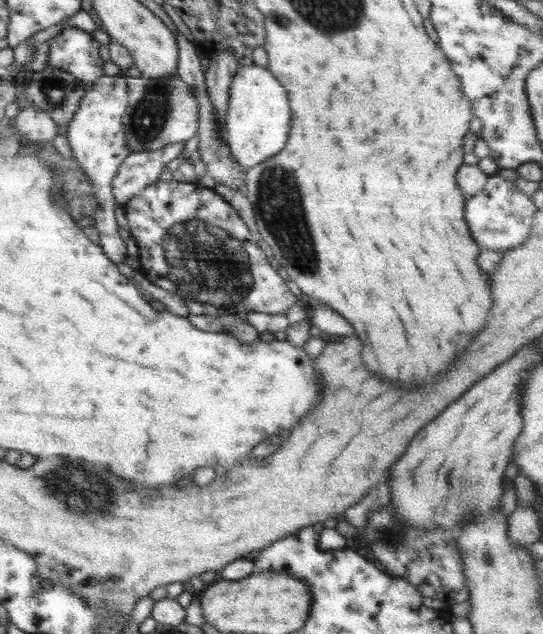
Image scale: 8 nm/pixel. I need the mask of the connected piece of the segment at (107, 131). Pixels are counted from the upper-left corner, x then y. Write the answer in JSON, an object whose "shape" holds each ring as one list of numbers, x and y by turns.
{"shape":[[101,77,81,98,79,110,67,126,67,139,71,146,73,158,86,173,87,180,93,186,95,199,99,208,93,215,94,226,100,233,100,246,105,255,116,265,127,257,126,243,119,236,120,227,115,220,117,203,111,191,111,182,121,163,133,151,127,147,121,119,128,105,128,87,125,78]]}

